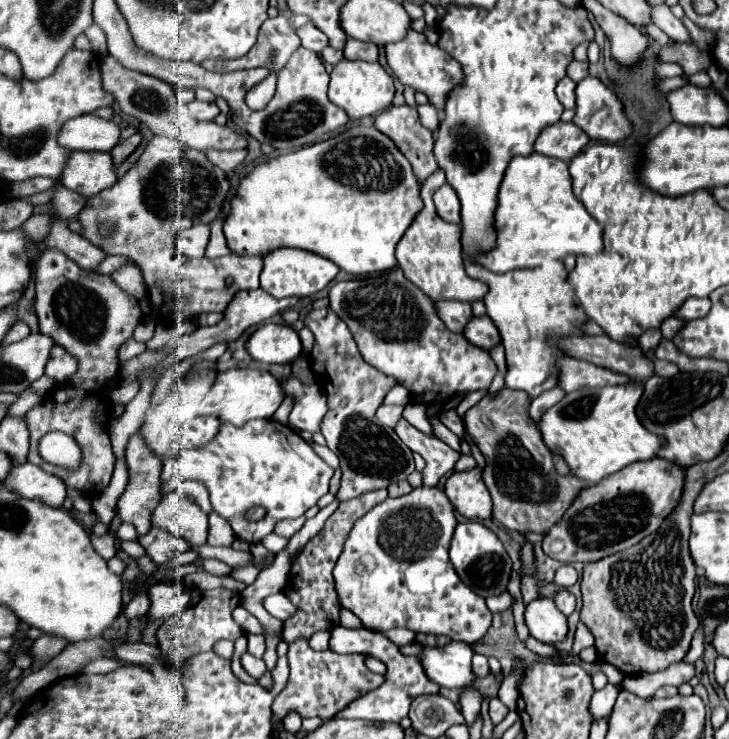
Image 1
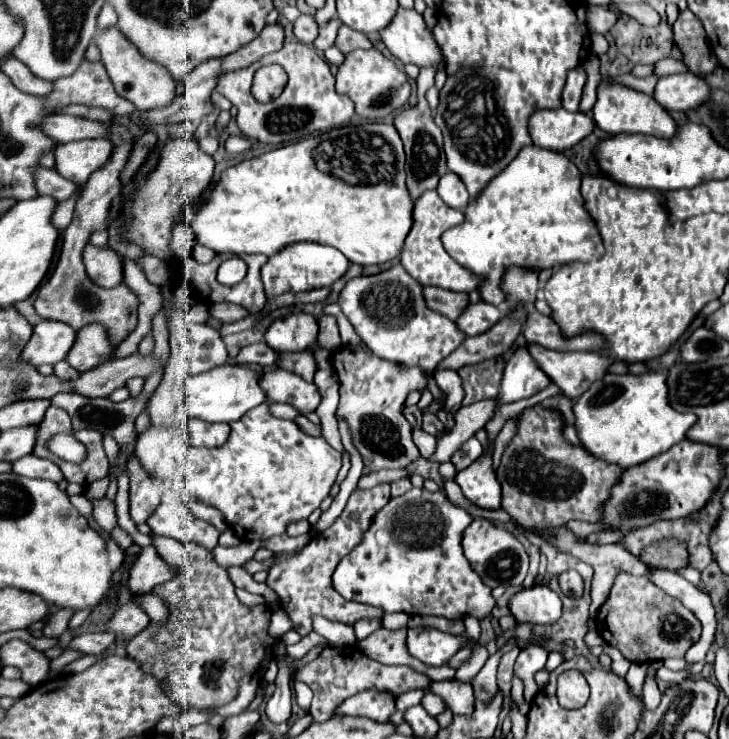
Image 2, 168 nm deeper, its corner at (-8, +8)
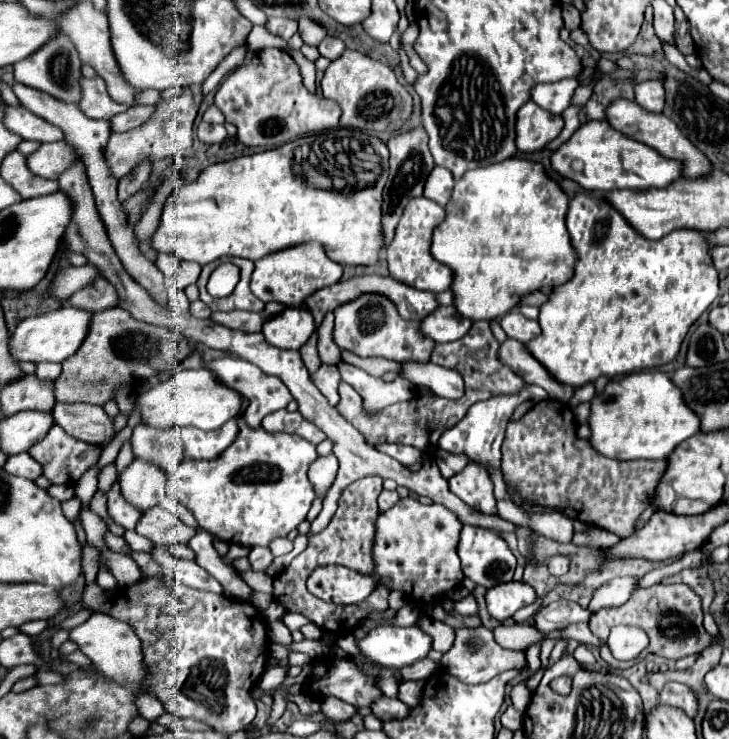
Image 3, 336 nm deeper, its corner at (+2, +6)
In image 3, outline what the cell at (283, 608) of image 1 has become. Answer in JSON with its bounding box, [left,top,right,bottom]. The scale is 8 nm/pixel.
[167,545,195,560]

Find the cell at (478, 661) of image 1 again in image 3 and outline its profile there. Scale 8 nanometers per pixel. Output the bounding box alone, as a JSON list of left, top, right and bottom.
[400,659,436,681]

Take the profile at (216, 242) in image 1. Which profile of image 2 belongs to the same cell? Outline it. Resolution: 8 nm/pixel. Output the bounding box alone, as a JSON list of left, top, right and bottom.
[192,243,214,263]

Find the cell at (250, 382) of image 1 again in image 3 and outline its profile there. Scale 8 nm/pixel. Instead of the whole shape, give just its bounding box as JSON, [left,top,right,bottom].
[136,369,242,431]

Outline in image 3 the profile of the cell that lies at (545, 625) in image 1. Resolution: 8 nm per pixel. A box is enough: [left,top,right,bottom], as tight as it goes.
[486,581,536,623]

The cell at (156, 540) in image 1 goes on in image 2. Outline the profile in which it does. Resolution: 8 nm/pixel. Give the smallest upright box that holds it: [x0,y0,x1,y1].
[126,535,274,709]

